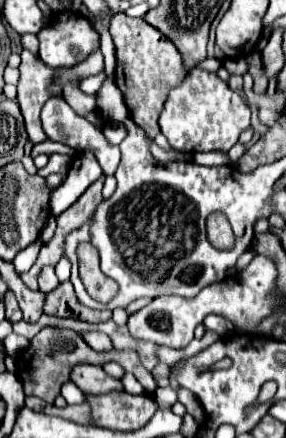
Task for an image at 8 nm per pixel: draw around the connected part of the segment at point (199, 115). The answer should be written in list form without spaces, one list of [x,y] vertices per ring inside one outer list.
[[[193,67],[187,73],[185,83],[177,85],[167,95],[159,127],[175,151],[193,155],[197,151],[229,151],[237,143],[241,131],[249,127],[249,117],[251,111],[247,103],[239,97],[239,93],[231,91],[217,73]]]

